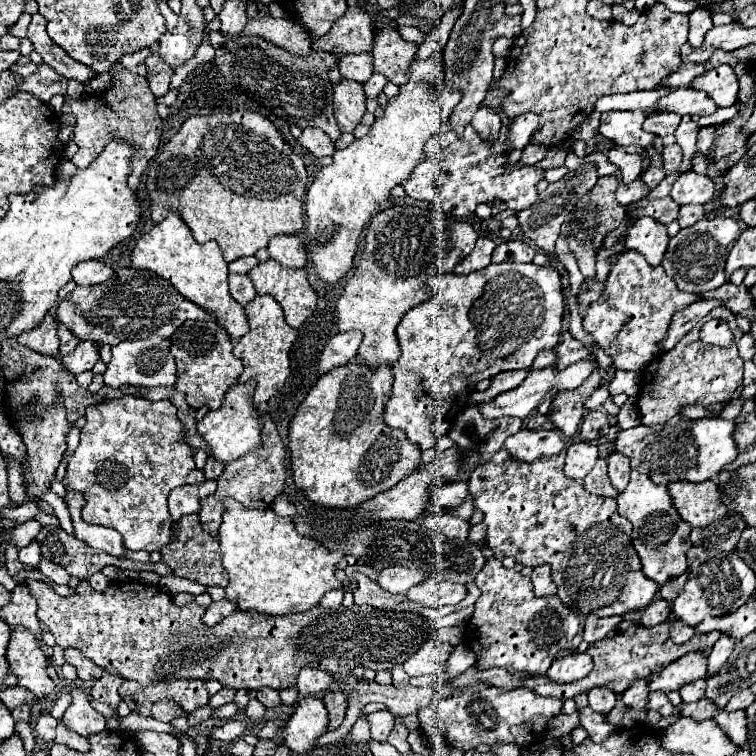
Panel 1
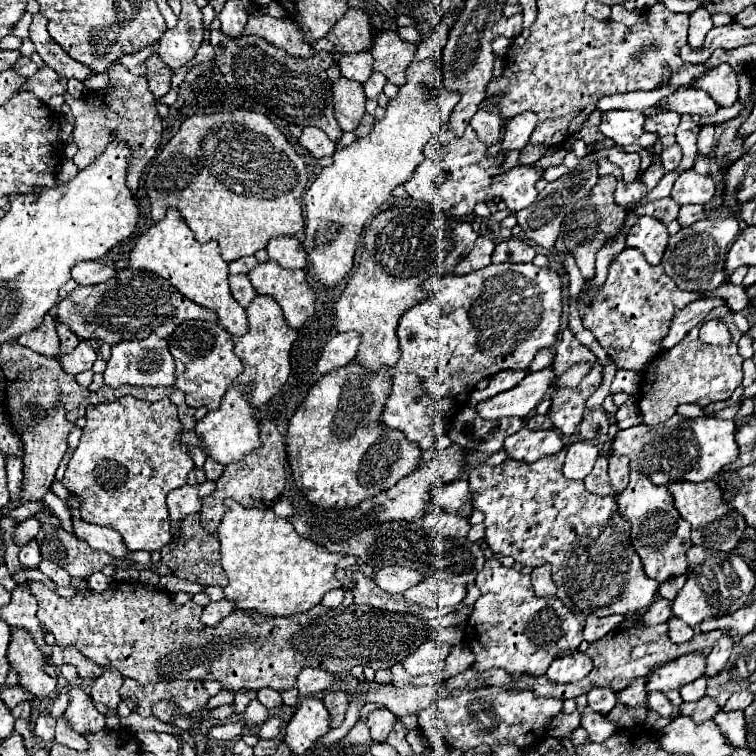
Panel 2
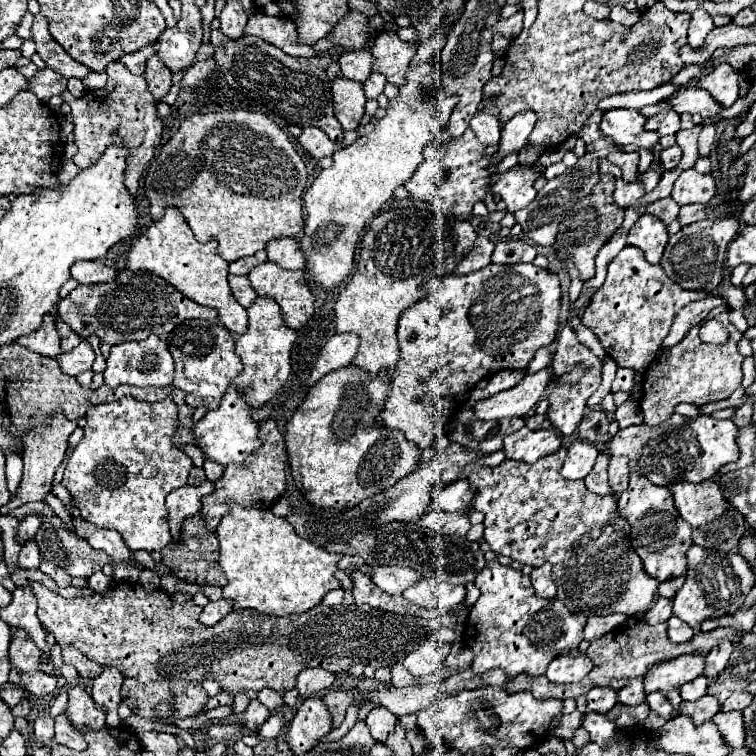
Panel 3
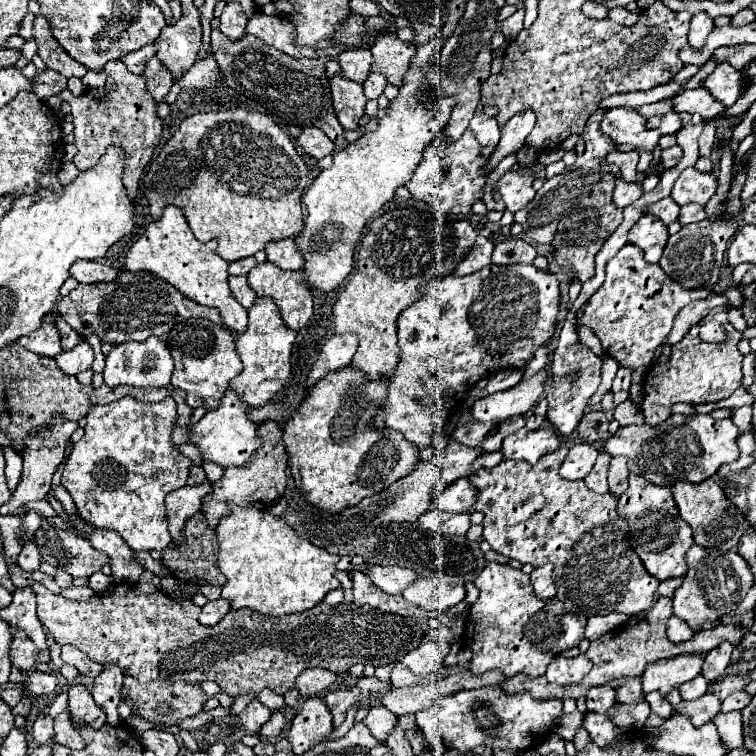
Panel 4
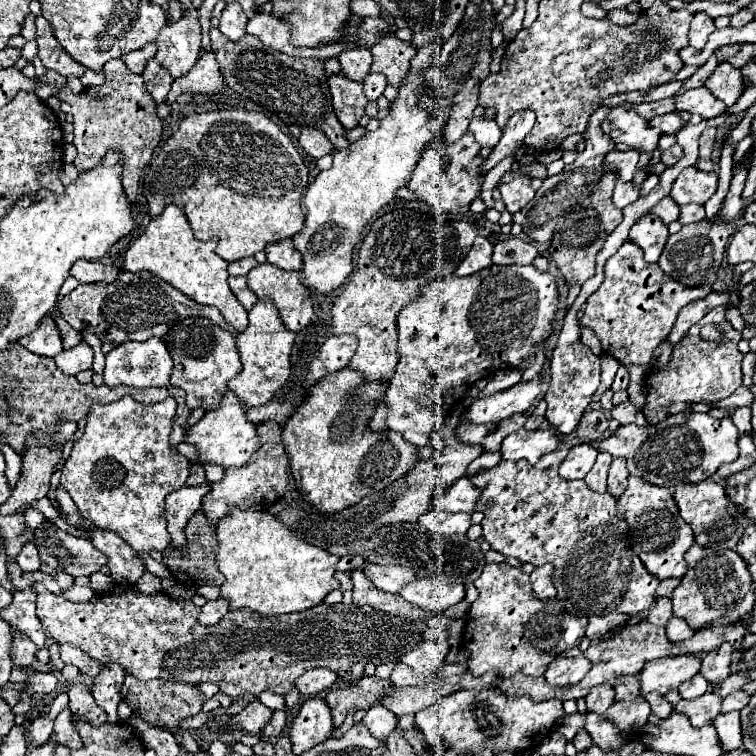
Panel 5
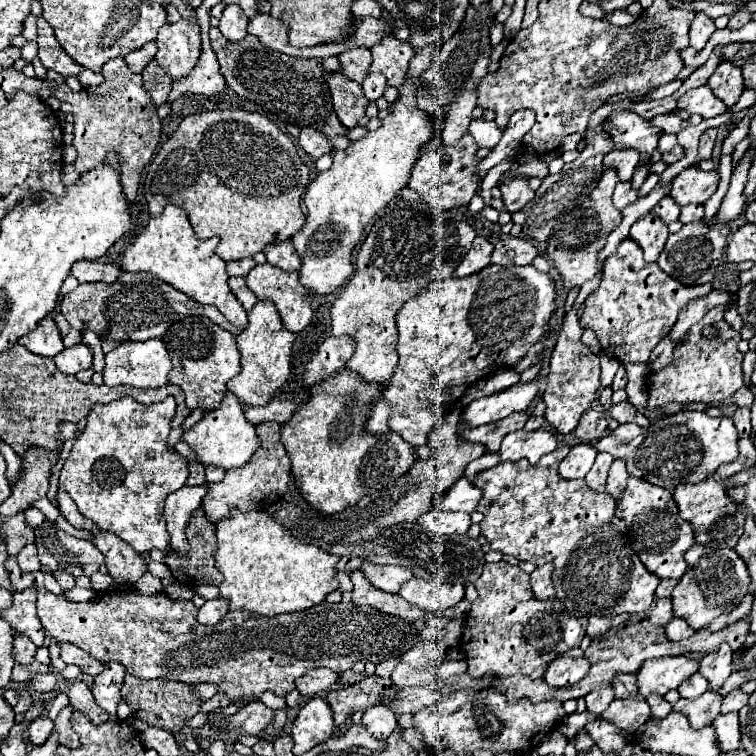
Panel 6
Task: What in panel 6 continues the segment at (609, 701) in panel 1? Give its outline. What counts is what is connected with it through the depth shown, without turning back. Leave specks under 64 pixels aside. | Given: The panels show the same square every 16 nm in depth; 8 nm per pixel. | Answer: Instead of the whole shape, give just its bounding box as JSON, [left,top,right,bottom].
[584,682,614,714]

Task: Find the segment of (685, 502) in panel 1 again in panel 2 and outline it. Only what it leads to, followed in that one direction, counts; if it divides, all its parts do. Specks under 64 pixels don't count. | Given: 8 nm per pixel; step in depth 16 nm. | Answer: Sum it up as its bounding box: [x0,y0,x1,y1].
[668,480,748,552]

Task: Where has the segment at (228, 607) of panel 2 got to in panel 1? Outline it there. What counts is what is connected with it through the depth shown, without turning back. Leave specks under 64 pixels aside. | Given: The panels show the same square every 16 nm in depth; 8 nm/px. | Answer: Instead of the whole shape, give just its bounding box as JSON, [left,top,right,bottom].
[202,600,236,626]

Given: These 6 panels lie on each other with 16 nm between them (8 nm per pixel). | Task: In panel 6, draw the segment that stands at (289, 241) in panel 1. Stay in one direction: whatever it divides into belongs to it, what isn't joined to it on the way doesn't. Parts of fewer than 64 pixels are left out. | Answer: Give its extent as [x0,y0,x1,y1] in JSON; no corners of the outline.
[264,240,300,272]

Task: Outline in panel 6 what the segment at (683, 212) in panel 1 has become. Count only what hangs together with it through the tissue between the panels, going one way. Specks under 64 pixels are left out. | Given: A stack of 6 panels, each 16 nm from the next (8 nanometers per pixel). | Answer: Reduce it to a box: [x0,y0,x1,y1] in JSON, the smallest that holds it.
[680,204,704,224]

